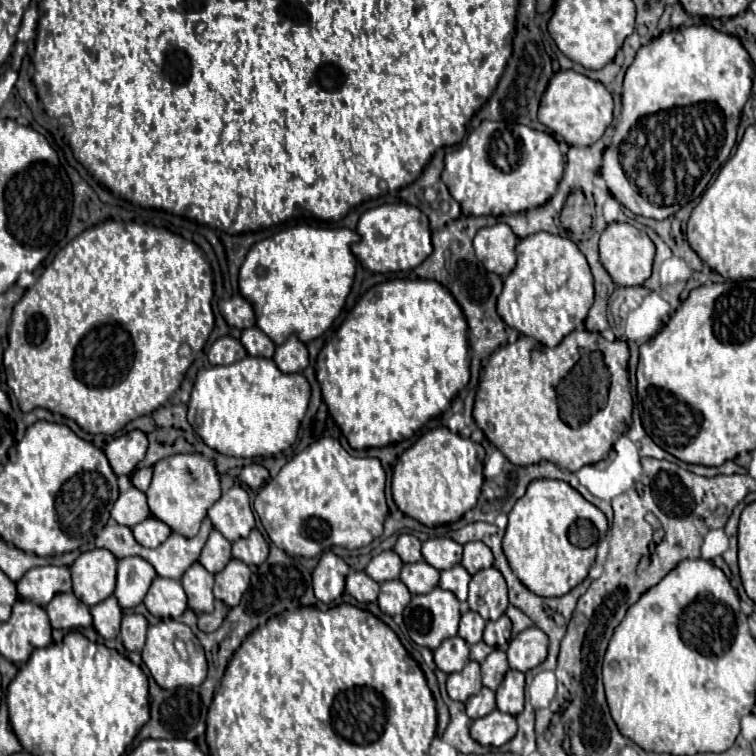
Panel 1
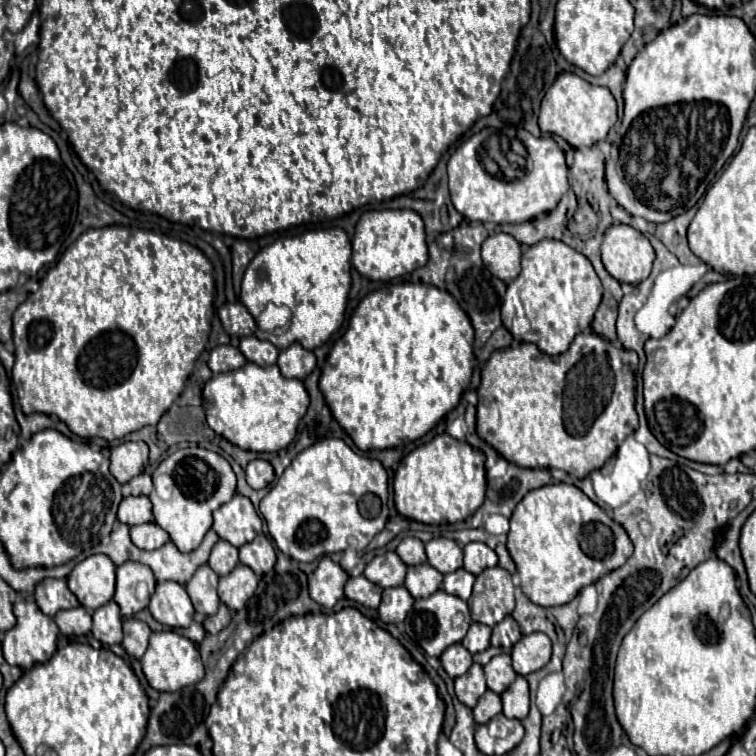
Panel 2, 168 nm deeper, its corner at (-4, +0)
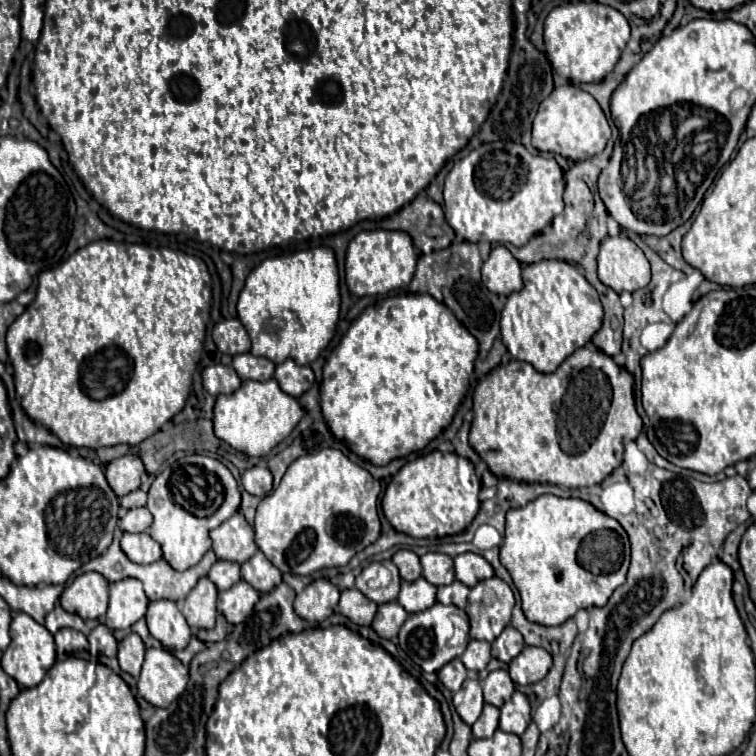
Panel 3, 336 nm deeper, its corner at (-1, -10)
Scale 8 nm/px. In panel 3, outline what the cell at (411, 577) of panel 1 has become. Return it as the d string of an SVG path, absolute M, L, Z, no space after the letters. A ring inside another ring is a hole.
M421 576L415 582L401 582L401 592L397 600L409 614L415 614L419 610L427 610L427 606L433 606L435 594L437 588Z

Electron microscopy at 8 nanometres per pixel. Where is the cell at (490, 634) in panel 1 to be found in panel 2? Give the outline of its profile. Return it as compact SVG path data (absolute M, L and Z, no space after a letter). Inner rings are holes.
M506 616L500 624L492 628L491 645L510 650L522 638L520 626L512 616Z

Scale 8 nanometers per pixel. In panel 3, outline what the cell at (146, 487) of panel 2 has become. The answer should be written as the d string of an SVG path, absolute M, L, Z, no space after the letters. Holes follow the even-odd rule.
M141 488L139 490L133 490L129 492L127 496L121 498L121 506L123 508L137 508L137 506L145 506L147 502L147 492L143 492Z

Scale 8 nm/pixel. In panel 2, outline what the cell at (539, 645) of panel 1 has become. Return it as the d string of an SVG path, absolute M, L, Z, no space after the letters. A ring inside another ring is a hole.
M542 632L526 634L518 644L512 648L512 666L516 674L528 676L548 664L552 656L552 642Z

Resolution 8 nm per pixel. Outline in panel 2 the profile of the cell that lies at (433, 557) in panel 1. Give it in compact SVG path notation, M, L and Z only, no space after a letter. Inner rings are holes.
M434 538L426 544L428 564L436 568L440 574L454 572L462 566L462 550L454 540L448 538Z

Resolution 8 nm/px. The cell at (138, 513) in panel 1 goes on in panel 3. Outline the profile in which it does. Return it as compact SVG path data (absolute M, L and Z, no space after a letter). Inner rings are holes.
M131 508L121 518L123 532L147 532L153 522L153 516L147 508Z

